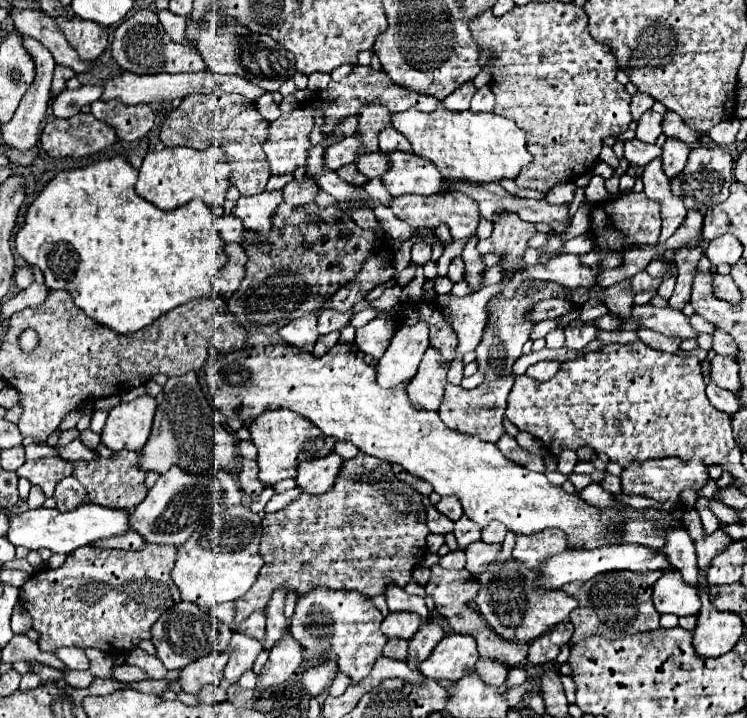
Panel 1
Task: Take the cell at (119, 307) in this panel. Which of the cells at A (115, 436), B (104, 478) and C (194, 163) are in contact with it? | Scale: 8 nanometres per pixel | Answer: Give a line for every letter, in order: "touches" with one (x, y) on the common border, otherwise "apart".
A: apart
B: apart
C: touches (160, 207)

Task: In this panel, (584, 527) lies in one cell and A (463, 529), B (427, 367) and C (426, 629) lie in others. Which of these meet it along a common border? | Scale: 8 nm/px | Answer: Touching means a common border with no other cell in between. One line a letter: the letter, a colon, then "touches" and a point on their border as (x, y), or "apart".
A: touches (473, 521)
B: touches (417, 408)
C: apart

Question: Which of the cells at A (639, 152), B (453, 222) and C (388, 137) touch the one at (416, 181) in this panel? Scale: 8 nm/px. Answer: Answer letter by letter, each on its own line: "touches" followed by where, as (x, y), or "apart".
A: apart
B: touches (417, 194)
C: touches (400, 151)

